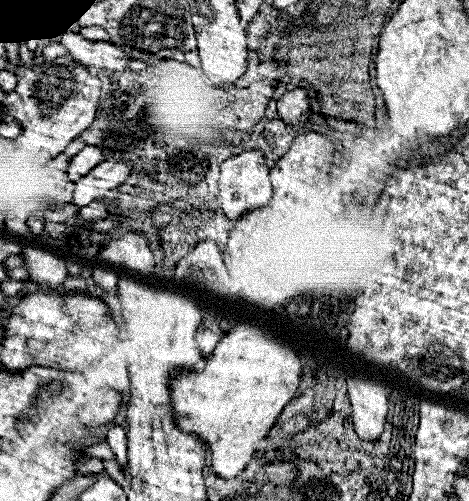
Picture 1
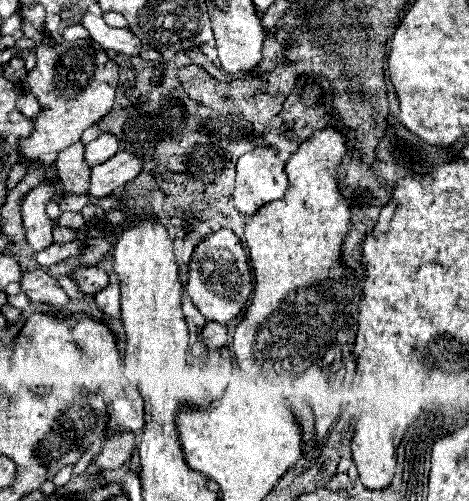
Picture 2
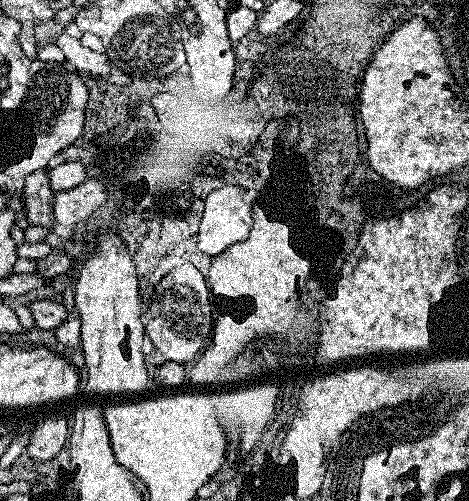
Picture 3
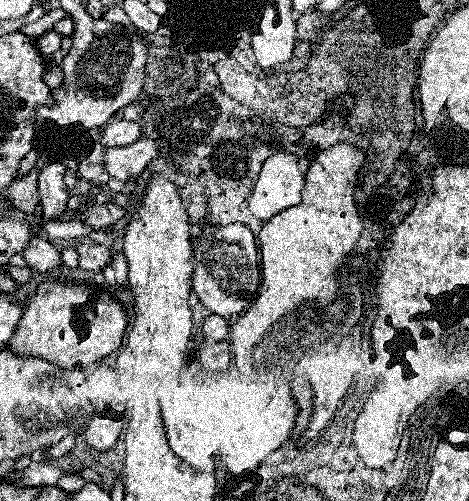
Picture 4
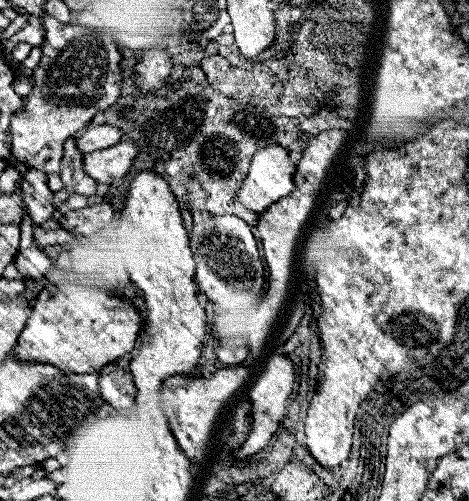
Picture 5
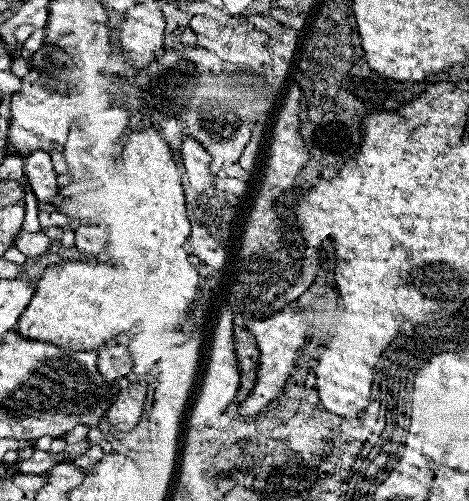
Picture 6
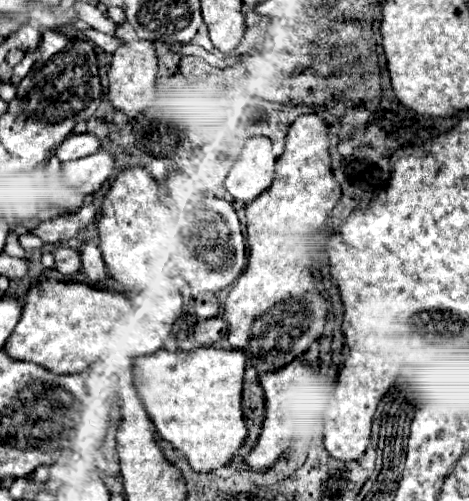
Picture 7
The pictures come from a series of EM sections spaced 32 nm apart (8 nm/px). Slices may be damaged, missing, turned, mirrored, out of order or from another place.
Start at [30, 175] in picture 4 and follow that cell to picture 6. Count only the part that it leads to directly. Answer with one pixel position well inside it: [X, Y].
[3, 194]

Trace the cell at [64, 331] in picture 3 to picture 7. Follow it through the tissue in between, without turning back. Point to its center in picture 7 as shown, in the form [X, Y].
[93, 266]

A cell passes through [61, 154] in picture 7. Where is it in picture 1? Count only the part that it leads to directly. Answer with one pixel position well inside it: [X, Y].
[83, 163]

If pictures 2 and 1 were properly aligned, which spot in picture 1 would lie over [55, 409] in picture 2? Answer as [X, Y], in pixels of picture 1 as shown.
[33, 382]

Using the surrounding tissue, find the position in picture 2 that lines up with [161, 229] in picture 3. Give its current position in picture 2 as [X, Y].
[195, 195]

